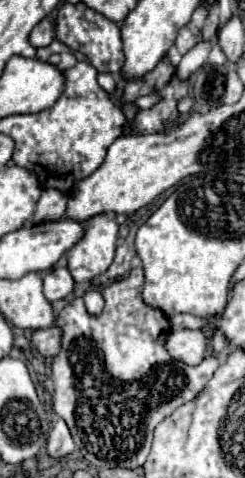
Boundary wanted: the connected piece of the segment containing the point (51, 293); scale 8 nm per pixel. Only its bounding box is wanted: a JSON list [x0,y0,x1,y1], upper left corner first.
[44,268,74,300]

